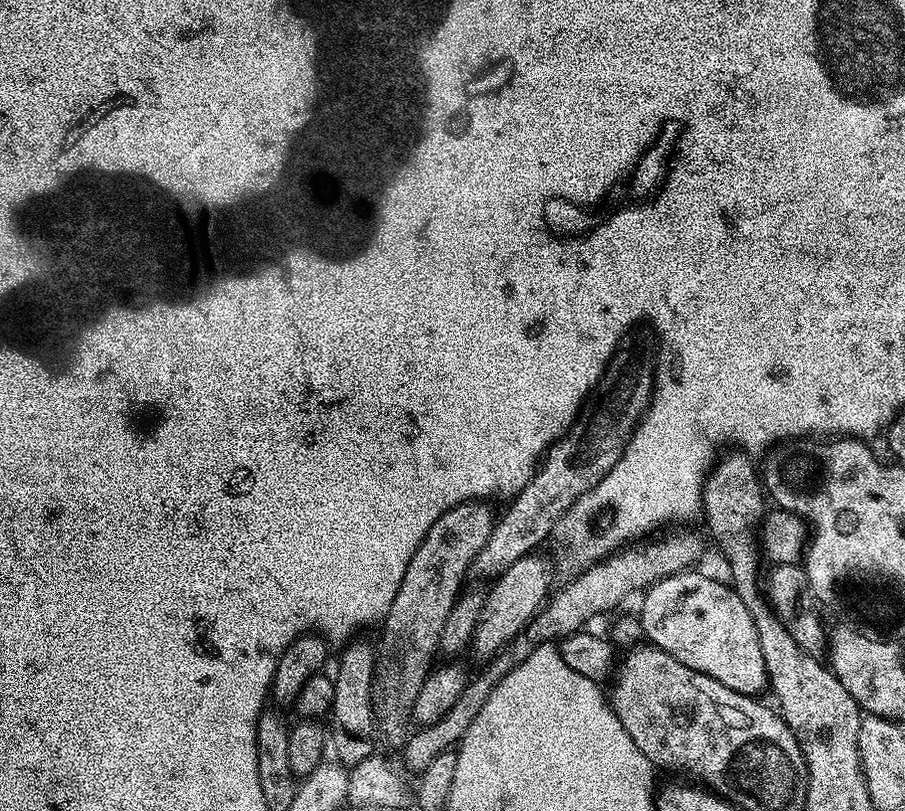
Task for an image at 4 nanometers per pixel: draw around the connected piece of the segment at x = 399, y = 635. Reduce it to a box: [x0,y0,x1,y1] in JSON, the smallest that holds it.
[372,502,497,745]

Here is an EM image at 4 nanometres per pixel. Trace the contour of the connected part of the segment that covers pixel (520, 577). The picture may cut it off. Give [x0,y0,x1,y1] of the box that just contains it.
[471,554,552,662]

